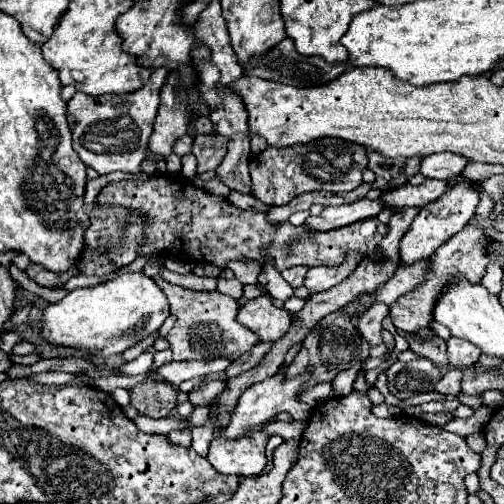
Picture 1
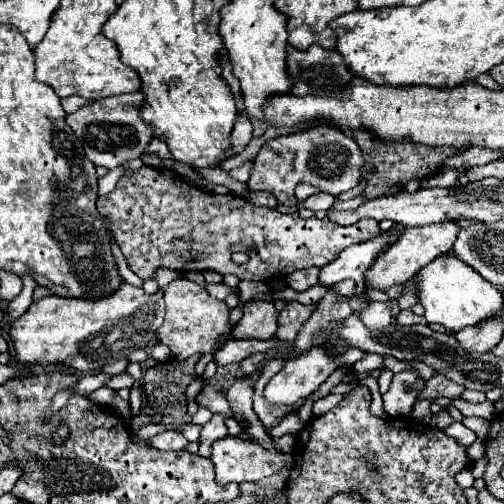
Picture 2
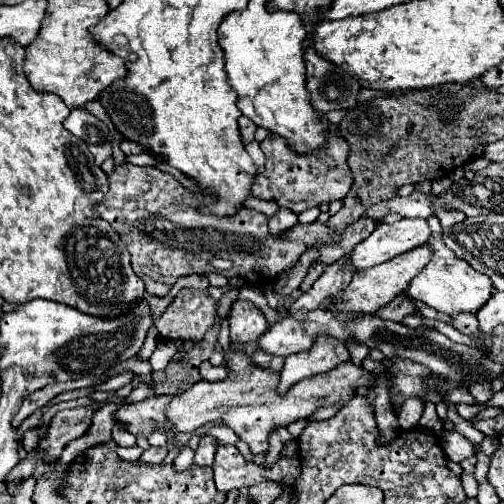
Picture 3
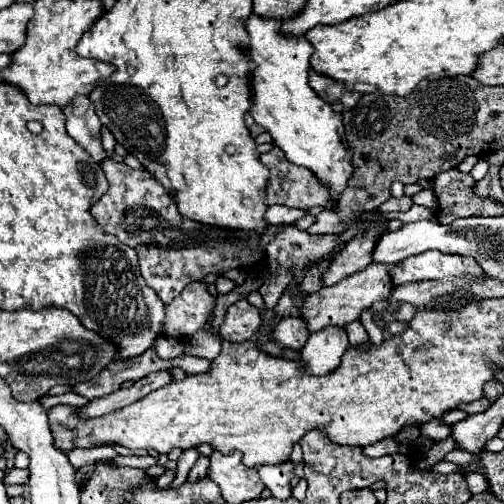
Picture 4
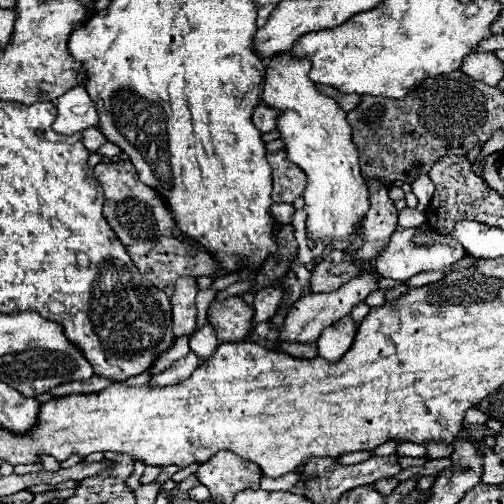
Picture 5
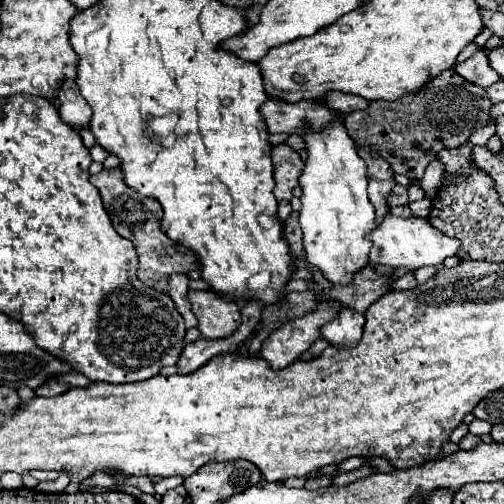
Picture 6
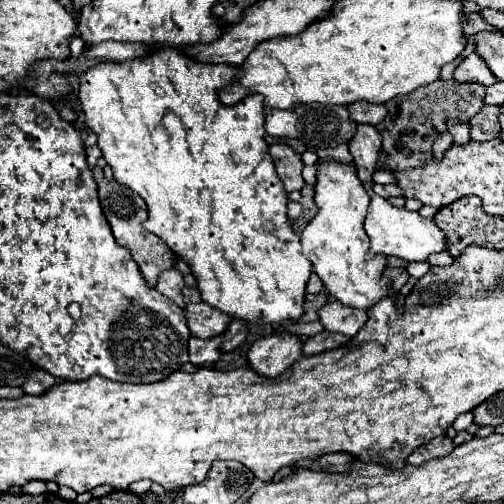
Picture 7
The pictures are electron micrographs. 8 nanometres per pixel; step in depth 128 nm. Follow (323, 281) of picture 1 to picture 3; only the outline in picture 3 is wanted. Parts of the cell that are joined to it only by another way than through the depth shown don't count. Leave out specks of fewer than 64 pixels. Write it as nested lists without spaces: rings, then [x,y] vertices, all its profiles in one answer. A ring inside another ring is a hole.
[[[402,218],[394,224],[378,224],[376,230],[364,242],[354,246],[342,266],[352,270],[364,270],[382,264],[402,252],[408,252],[428,240],[430,228],[426,220]]]

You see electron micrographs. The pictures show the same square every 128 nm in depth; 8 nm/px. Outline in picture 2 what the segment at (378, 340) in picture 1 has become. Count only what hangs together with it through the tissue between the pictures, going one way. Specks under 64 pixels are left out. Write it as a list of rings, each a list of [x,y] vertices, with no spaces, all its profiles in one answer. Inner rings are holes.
[[[372,302],[360,316],[360,320],[364,322],[366,328],[370,330],[382,330],[386,326],[390,326],[392,322],[392,314],[390,314],[390,302]]]

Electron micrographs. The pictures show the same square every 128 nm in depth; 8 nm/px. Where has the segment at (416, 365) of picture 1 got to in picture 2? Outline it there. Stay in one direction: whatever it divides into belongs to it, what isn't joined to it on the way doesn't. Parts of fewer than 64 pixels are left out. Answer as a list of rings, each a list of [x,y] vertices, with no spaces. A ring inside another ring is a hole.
[[[404,370],[404,372],[394,374],[390,390],[382,396],[384,410],[392,418],[410,416],[412,406],[418,400],[424,386],[426,386],[426,380],[416,370]]]

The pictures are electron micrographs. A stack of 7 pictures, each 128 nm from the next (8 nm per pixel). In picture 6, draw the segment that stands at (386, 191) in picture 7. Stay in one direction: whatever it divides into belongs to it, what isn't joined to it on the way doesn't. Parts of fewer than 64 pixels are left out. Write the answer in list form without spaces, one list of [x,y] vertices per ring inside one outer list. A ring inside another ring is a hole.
[[[396,184],[396,188],[390,194],[390,206],[404,206],[404,204],[408,204],[408,192],[404,186]]]

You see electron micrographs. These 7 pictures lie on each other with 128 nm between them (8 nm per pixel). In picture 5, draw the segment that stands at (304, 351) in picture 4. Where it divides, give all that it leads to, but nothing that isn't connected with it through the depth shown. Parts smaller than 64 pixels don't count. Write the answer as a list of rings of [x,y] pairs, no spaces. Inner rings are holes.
[[[350,316],[338,320],[336,324],[324,328],[324,332],[320,334],[318,354],[328,362],[340,360],[346,354],[346,350],[352,346],[354,334],[356,334],[356,326]]]

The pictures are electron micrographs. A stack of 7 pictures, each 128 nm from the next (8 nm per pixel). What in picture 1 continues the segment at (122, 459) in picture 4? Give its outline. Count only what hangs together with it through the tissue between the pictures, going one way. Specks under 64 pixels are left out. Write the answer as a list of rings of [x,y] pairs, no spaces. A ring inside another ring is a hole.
[[[174,430],[168,434],[168,438],[180,446],[190,446],[192,444],[192,434],[190,430]]]

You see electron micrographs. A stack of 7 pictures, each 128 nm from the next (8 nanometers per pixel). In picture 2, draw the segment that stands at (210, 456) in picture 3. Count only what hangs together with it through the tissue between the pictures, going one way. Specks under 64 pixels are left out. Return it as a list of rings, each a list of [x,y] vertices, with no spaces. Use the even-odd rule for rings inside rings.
[[[212,414],[210,422],[202,426],[202,432],[200,432],[200,450],[198,450],[200,456],[208,458],[208,456],[210,456],[210,446],[212,446],[212,442],[214,442],[214,440],[220,440],[222,436],[228,434],[228,428],[226,428],[224,420],[226,420],[226,418],[224,418],[222,414]]]

